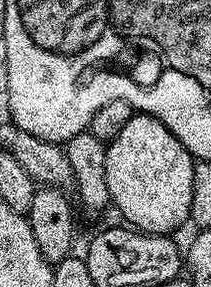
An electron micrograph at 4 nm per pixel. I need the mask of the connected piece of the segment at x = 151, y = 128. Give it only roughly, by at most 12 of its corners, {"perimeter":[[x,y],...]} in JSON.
{"perimeter":[[151,114],[107,143],[110,202],[129,227],[190,219],[192,153]]}

